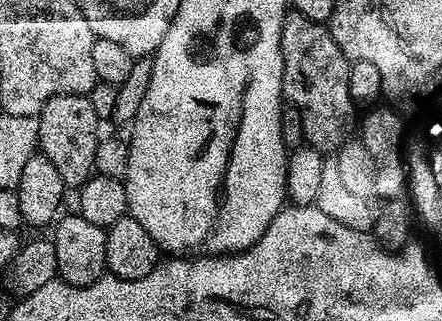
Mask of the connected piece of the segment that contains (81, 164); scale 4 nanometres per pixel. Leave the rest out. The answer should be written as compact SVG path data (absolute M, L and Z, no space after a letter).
M57 95L45 103L37 118L37 149L42 156L57 167L64 186L84 185L93 176L95 156L101 140L101 119L93 111L93 103L87 95Z

